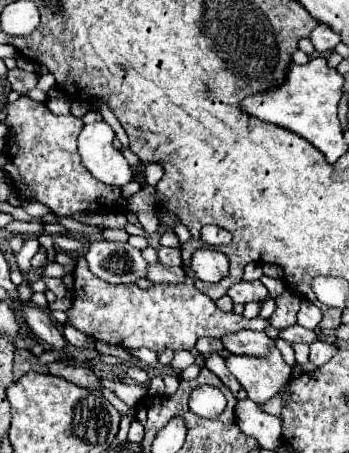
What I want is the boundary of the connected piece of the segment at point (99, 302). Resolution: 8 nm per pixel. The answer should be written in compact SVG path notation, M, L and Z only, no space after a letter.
M197 249L191 259L191 269L185 269L185 279L181 283L161 283L141 289L137 285L109 285L97 279L87 269L85 257L79 257L73 273L73 307L67 311L69 325L109 345L119 345L123 349L149 347L151 351L191 349L199 337L221 337L241 329L265 331L269 327L269 319L247 319L233 311L223 313L207 295L195 289L197 279L216 283L227 276L229 259L225 253L219 249Z

